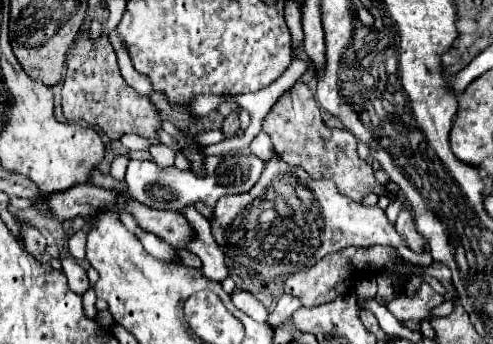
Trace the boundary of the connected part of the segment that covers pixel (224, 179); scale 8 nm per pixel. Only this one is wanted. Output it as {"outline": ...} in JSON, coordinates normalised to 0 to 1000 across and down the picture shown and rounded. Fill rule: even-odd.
{"outline":[[[477,448],[456,453],[428,512],[391,512],[391,500],[367,500],[359,488],[323,488],[310,465],[262,465],[254,529],[266,581],[278,581],[282,593],[294,593],[314,610],[367,616],[371,605],[396,599],[400,587],[412,587],[416,599],[432,605],[436,587],[456,564],[501,558],[525,523],[533,483],[538,471],[525,465],[517,448]]]}

